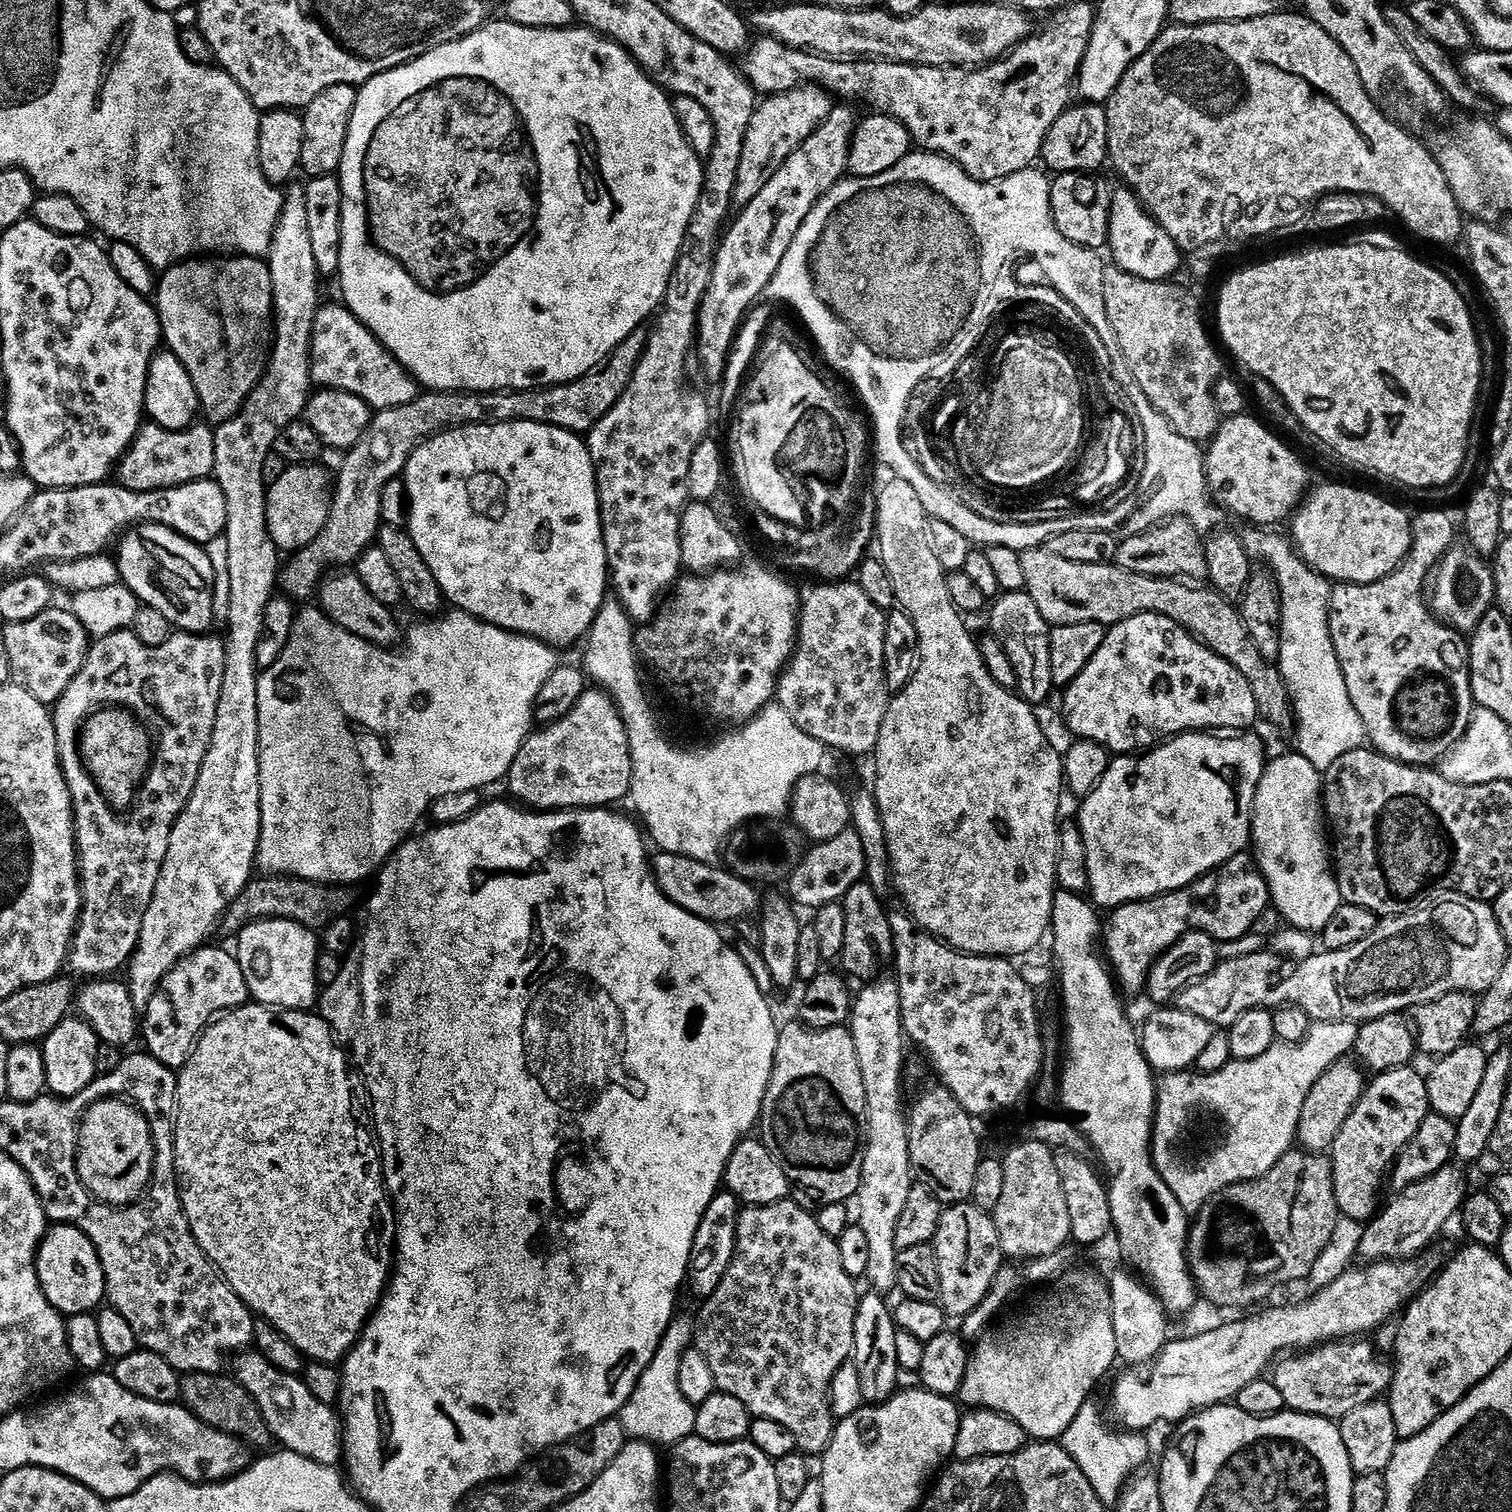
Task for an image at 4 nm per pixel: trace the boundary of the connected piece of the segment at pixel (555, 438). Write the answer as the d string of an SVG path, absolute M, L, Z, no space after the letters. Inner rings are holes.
M506 422L505 424L467 424L461 428L450 428L439 432L431 440L423 440L404 468L402 477L408 491L407 532L412 536L414 546L426 558L426 566L438 578L438 586L444 592L445 601L461 612L468 612L507 632L518 632L521 636L532 636L546 644L561 646L583 641L592 629L593 622L600 612L610 592L608 575L608 555L604 545L604 527L600 517L600 499L596 489L596 471L588 453L588 445L577 433L567 432L549 424L538 422Z

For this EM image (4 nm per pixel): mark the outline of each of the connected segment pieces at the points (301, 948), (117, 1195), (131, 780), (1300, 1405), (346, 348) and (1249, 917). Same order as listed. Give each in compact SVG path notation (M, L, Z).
M253 920L252 923L247 924L235 937L234 955L246 978L249 997L255 1003L267 1004L270 1008L315 1009L318 1004L316 936L317 933L313 929L303 928L293 920Z
M119 1097L99 1100L84 1110L77 1130L77 1174L97 1203L124 1207L147 1191L156 1161L150 1150L149 1125L140 1109Z
M107 706L84 721L78 736L78 751L92 781L99 785L102 795L116 810L127 809L135 801L154 759L154 744L149 729L131 712Z
M1345 1338L1334 1340L1326 1344L1319 1345L1301 1351L1299 1354L1292 1354L1288 1359L1288 1376L1280 1372L1280 1376L1270 1376L1271 1382L1282 1392L1285 1409L1301 1412L1307 1416L1325 1416L1327 1420L1337 1422L1344 1419L1350 1410L1358 1406L1366 1406L1372 1400L1379 1400L1387 1393L1388 1387L1392 1384L1393 1365L1388 1364L1376 1353L1376 1348L1372 1344L1367 1344L1364 1338Z
M325 303L316 311L316 321L312 331L312 383L317 389L336 388L339 392L349 392L365 400L369 408L379 410L391 408L393 404L414 402L418 394L416 380L398 362L394 354L386 350L381 342L343 303Z
M1241 854L1230 858L1225 864L1217 866L1213 872L1199 876L1194 882L1178 890L1149 900L1135 900L1123 904L1120 908L1111 909L1107 913L1108 920L1106 916L1102 924L1102 952L1117 985L1125 993L1126 991L1143 993L1156 959L1187 932L1205 932L1213 936L1217 942L1237 940L1248 935L1254 922L1269 906L1270 897L1266 878L1260 873L1260 868L1251 855Z

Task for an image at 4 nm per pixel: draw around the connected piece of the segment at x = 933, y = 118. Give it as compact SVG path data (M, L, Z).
M1069 2L1051 13L1049 20L1052 21L1040 33L1037 31L1029 35L1006 56L983 66L935 68L929 64L899 64L893 60L875 58L818 56L803 48L788 48L773 36L761 35L756 38L760 40L753 39L747 45L748 53L744 56L742 71L760 94L785 92L802 84L816 84L836 98L845 96L848 100L865 100L872 107L869 109L902 122L917 149L948 157L975 180L1001 180L1033 167L1041 159L1050 126L1054 126L1064 109L1069 107L1071 100L1068 99L1072 92L1074 96L1074 85L1080 75L1080 63L1090 42L1096 13L1093 5Z

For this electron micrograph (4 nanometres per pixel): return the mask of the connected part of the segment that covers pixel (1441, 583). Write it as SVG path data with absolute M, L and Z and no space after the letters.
M1471 547L1449 548L1430 577L1430 607L1442 623L1461 634L1475 633L1496 598L1496 578L1489 561Z

